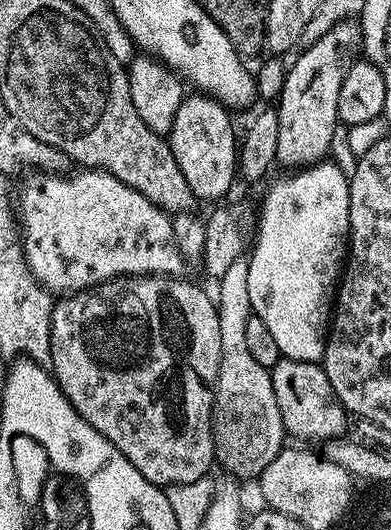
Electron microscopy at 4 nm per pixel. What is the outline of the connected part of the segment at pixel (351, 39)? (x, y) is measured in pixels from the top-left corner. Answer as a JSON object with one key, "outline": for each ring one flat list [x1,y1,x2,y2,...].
{"outline":[[345,19,332,25,332,29,328,29,320,41,316,41,316,45,302,47,297,52,298,60,285,68,286,80,276,100,280,117,280,138,276,144,276,153,278,163,286,166,283,168,309,167,329,156,332,129,340,121,340,89,344,85,344,77,348,77,350,66,359,58,361,51,361,26,354,19]]}

